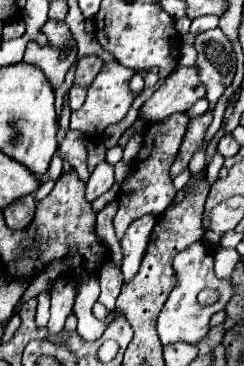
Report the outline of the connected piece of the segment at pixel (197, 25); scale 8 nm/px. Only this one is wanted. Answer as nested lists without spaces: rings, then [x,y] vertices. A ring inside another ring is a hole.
[[[200,16],[196,20],[192,20],[192,26],[190,26],[190,32],[196,36],[200,32],[206,32],[206,30],[212,30],[218,26],[218,16]]]

